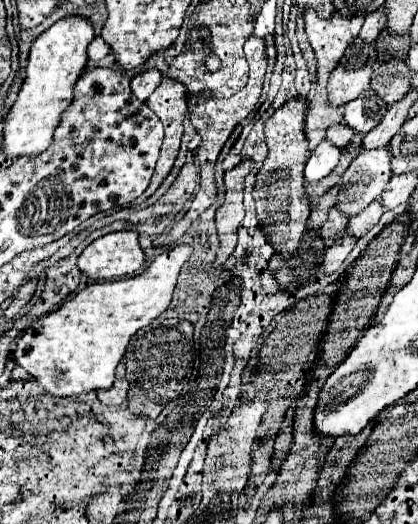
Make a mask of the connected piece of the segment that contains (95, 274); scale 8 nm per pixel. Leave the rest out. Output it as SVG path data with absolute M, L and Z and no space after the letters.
M115 231L95 239L79 255L79 269L93 281L135 275L145 263L135 231Z

